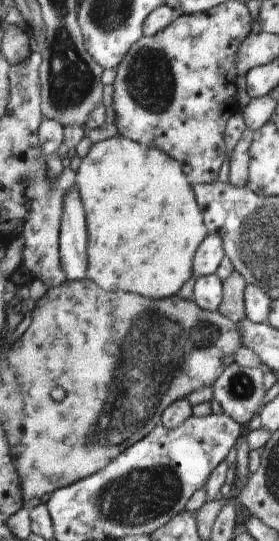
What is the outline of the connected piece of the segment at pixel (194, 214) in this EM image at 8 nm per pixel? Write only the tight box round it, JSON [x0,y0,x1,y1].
[75,136,210,300]

